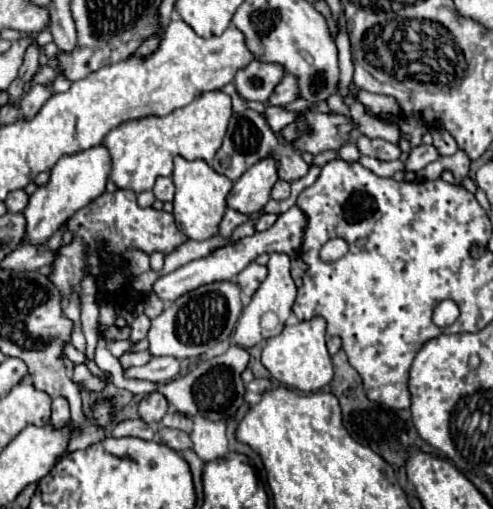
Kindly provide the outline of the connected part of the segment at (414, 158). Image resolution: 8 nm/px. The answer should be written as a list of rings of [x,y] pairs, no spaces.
[[[418,145],[418,147],[412,149],[412,153],[410,153],[408,161],[406,161],[404,171],[412,171],[412,173],[416,173],[416,171],[424,169],[428,163],[436,161],[438,157],[440,157],[440,155],[438,155],[438,151],[436,151],[432,145]]]

